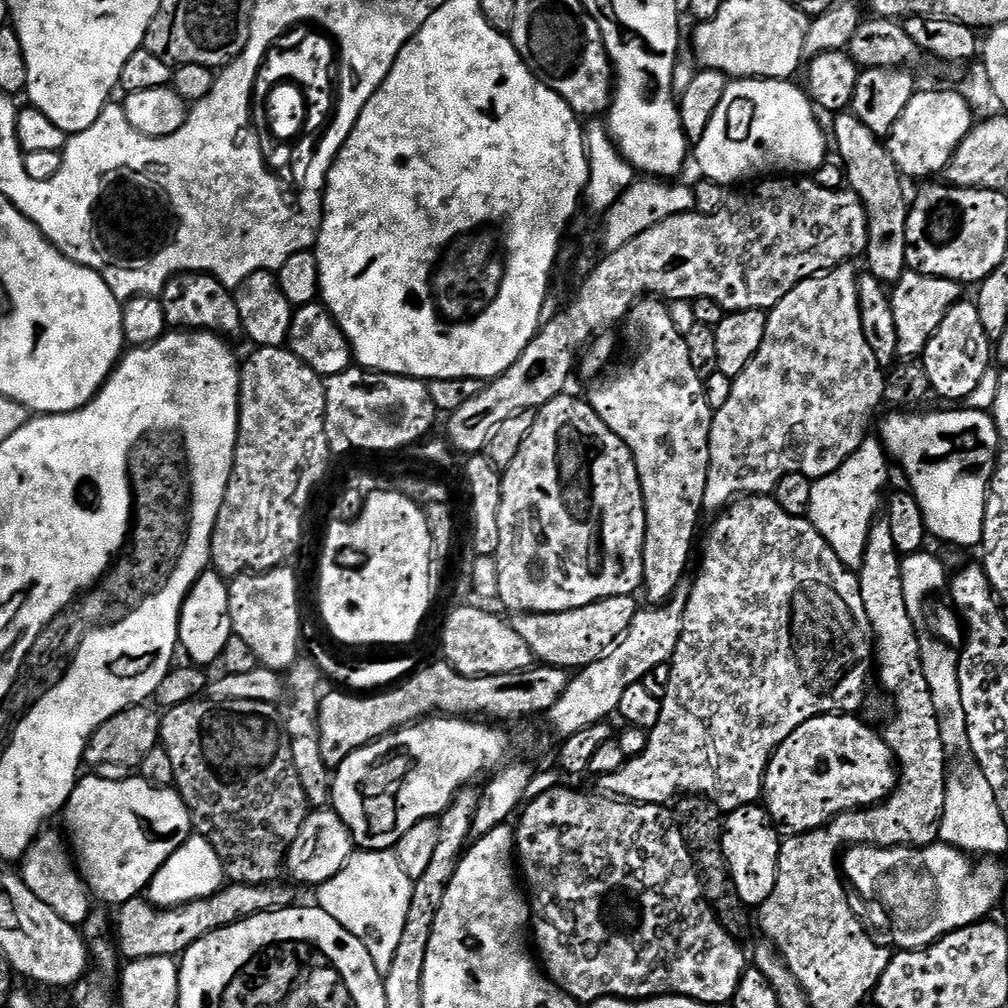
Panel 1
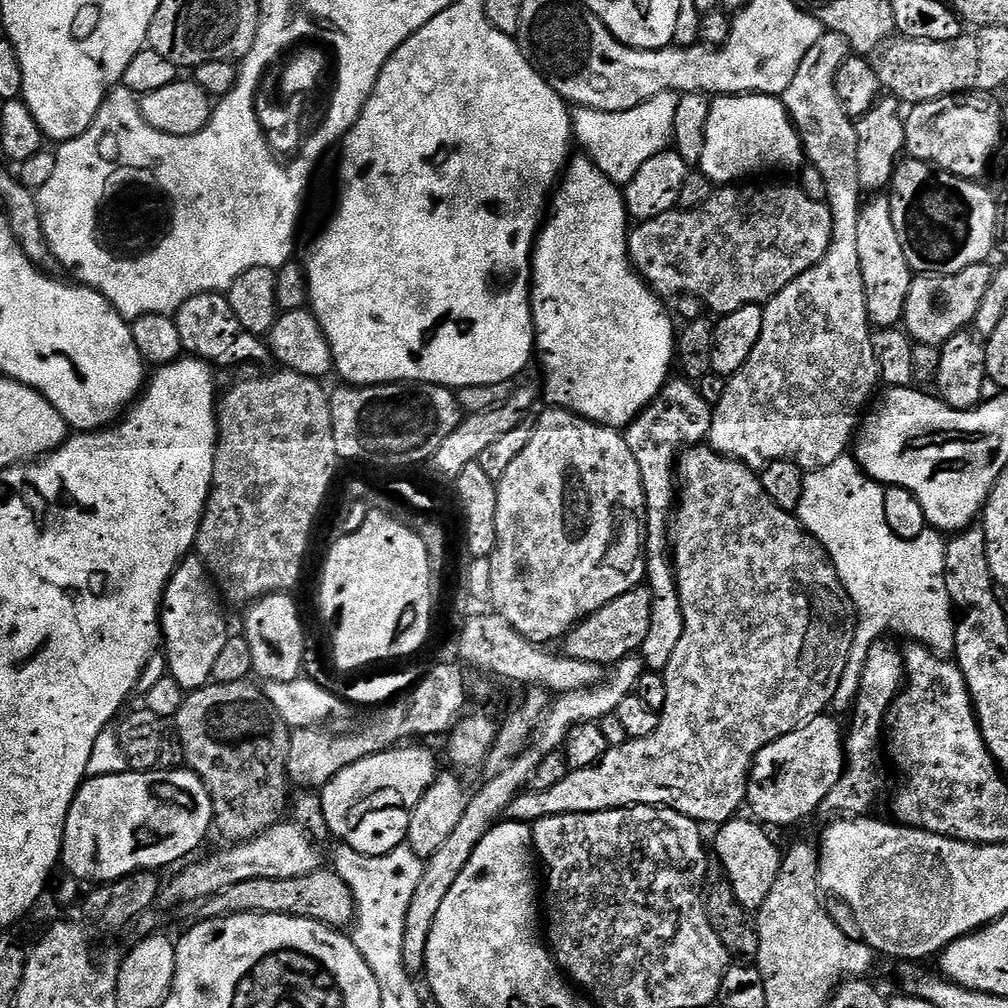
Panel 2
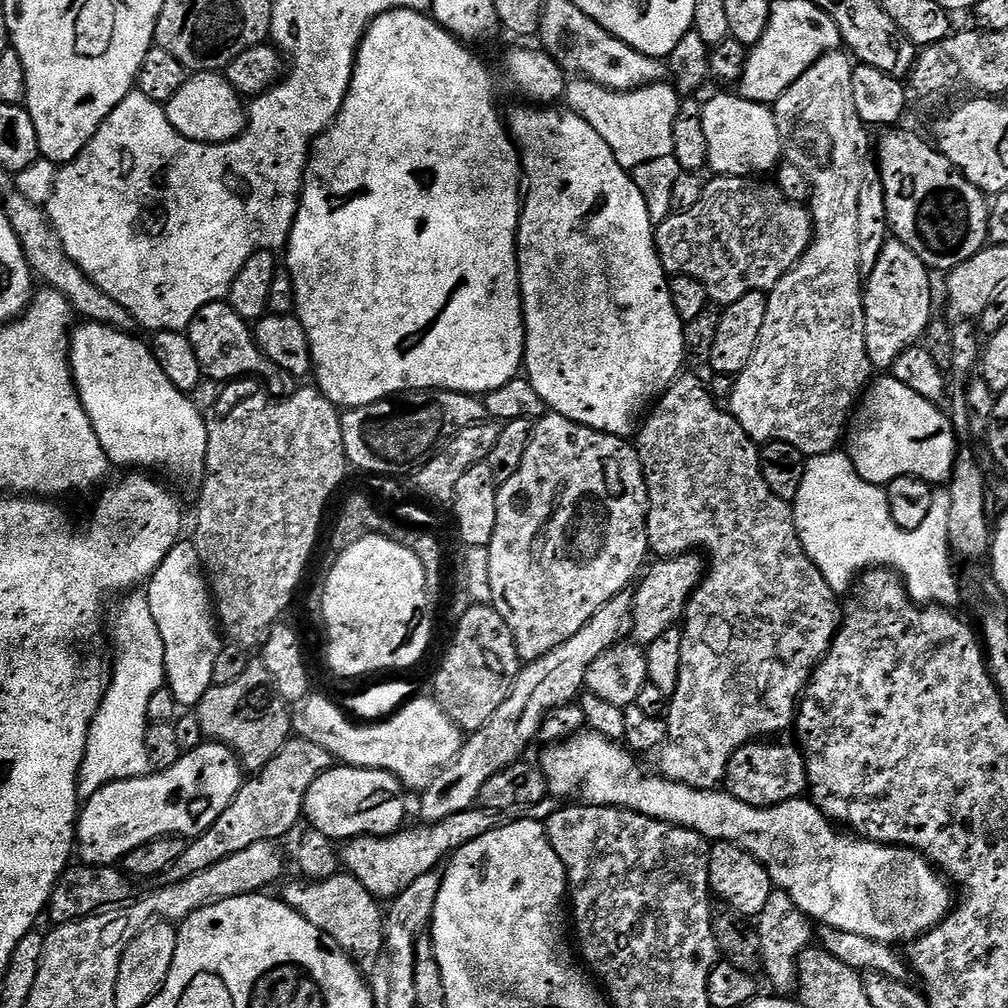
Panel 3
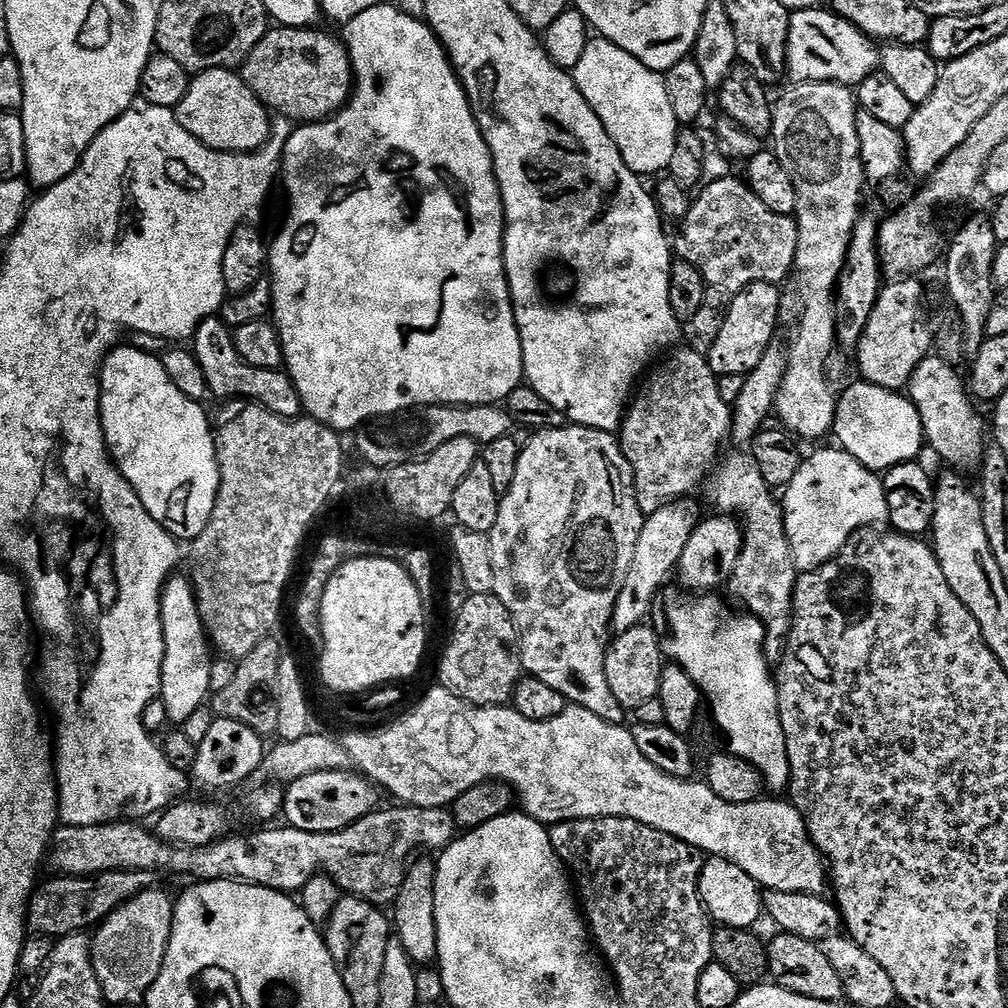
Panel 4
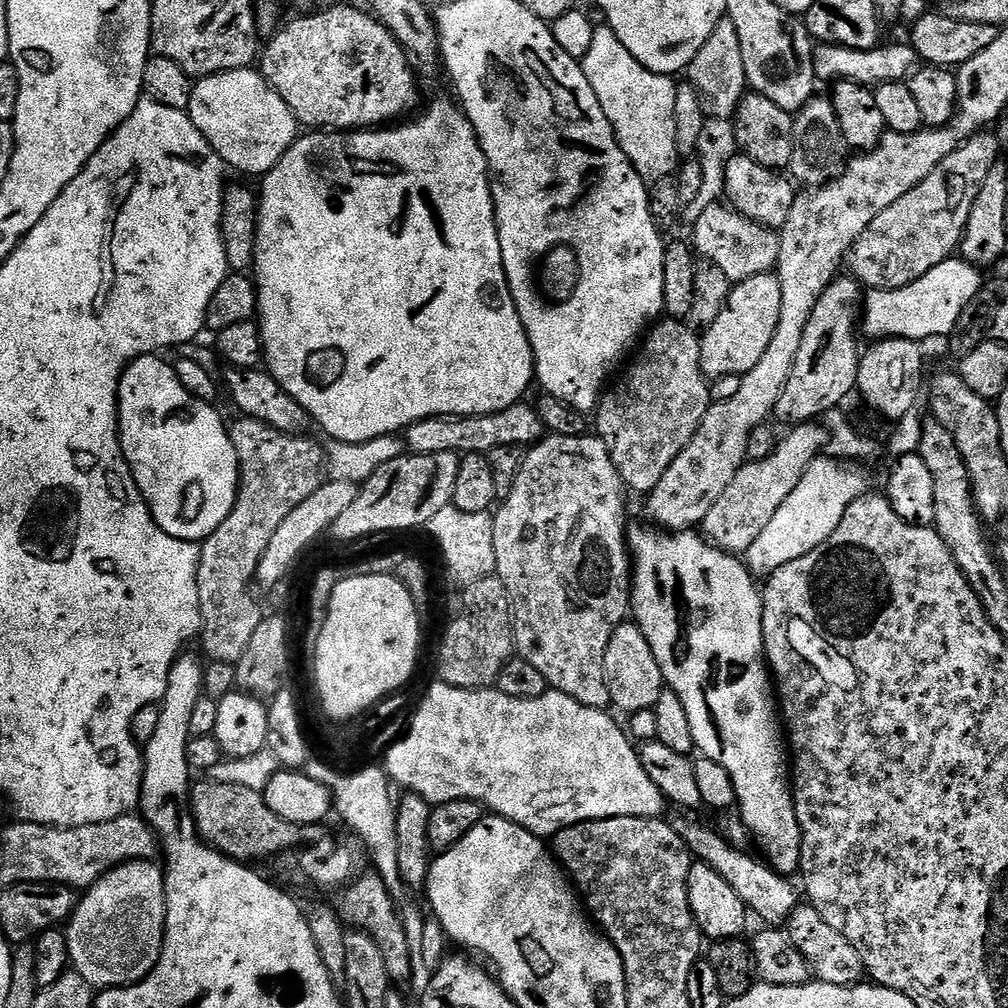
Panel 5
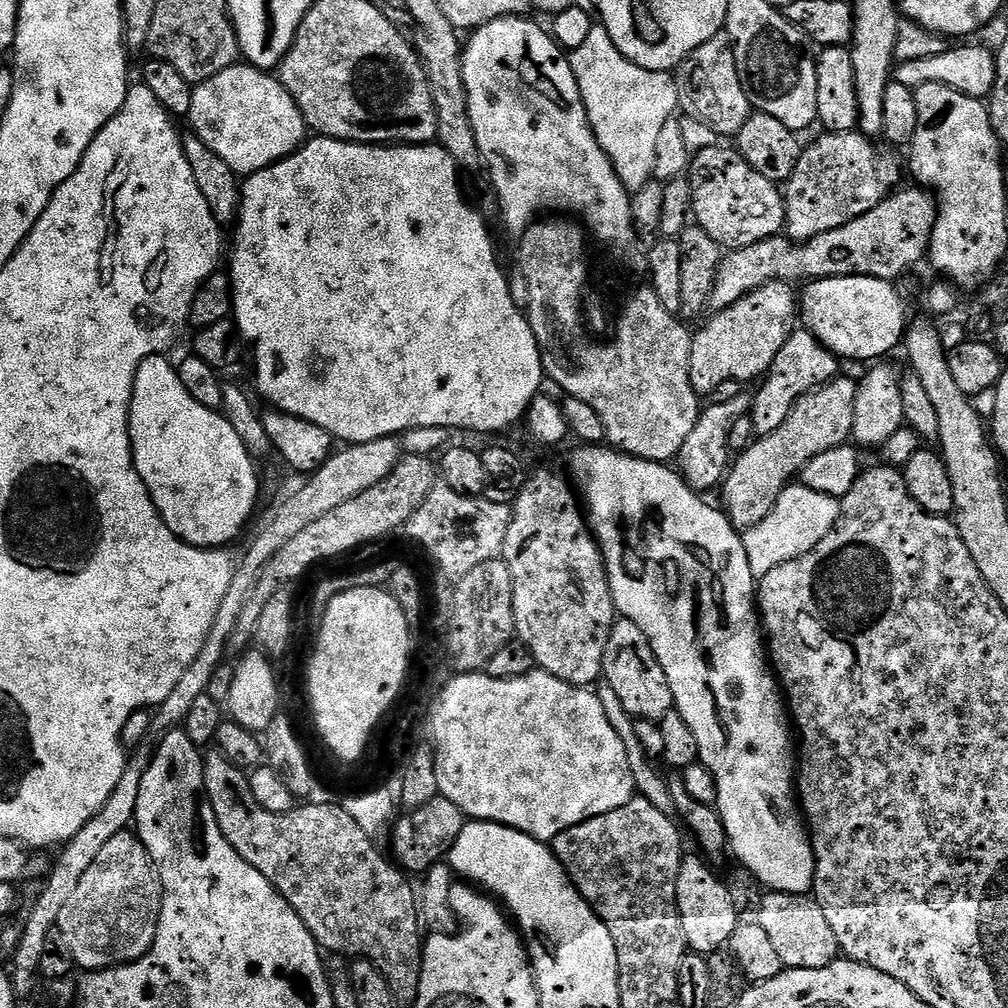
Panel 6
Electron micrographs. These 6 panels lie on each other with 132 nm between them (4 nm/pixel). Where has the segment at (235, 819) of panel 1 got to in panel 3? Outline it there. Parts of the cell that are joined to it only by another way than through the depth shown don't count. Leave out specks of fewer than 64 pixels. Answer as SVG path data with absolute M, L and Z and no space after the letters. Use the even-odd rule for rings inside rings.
M249 662L246 670L238 678L235 678L234 682L226 685L213 684L210 691L196 705L194 715L200 723L205 737L209 741L225 744L230 751L236 754L241 769L252 774L261 772L266 766L266 762L270 762L270 758L274 758L274 754L278 754L278 750L282 750L282 746L293 735L292 714L289 705L277 695L276 684L270 670L263 662Z

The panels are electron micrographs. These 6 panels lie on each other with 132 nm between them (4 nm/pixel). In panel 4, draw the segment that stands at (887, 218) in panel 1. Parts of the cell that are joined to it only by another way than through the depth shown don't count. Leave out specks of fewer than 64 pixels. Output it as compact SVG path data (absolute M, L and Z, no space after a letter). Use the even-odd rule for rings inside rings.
M905 278L885 283L878 294L874 314L870 314L870 322L866 322L866 330L856 343L856 364L871 387L891 392L907 389L914 370L933 351L934 328L931 323L928 325L924 288L918 281Z

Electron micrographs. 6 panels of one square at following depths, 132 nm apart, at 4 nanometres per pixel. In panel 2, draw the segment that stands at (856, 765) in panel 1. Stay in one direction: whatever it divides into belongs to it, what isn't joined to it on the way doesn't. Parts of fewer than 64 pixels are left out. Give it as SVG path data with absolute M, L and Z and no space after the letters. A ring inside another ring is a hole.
M828 714L815 716L801 728L794 729L790 734L770 742L765 748L758 750L748 775L746 804L749 809L752 807L751 815L759 823L765 826L777 824L780 828L786 827L787 824L796 824L799 820L806 819L815 808L819 809L823 805L826 794L830 794L830 790L834 790L834 782L838 782L838 778L842 778L844 773L846 736L842 731L842 724L840 728L839 722L831 720L831 718L836 719Z

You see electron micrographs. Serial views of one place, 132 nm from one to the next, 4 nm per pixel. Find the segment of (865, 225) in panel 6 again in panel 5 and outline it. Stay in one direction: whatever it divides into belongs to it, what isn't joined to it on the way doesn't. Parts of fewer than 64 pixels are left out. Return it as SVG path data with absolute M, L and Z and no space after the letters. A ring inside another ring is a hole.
M981 130L970 137L942 162L938 162L934 170L930 170L930 174L926 174L926 178L918 182L918 186L914 186L914 190L902 194L902 198L898 198L894 206L886 206L886 210L882 210L882 214L878 214L878 218L874 218L874 222L870 222L866 230L862 230L862 234L853 242L846 255L846 268L852 279L859 280L868 290L893 292L896 288L922 278L922 274L934 270L934 266L938 266L942 261L953 259L954 253L960 247L966 222L970 218L974 198L978 198L978 190L982 182L986 182L986 174L998 160L996 140L990 133L991 131Z

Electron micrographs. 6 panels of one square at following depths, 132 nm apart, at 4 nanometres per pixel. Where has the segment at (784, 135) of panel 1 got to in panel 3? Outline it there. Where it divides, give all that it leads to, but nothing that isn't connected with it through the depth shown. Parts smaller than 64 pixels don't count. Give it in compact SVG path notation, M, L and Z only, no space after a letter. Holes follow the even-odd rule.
M739 94L716 96L703 105L702 130L706 130L707 167L717 176L768 174L781 163L780 135L775 111L769 105L755 104Z

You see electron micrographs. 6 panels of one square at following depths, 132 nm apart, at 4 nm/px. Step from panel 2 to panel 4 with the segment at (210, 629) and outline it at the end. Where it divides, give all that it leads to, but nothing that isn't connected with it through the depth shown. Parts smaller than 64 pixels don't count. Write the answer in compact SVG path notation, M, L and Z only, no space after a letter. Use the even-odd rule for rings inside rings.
M174 574L160 593L160 617L163 624L164 654L159 699L166 702L166 714L173 725L182 726L194 710L205 707L210 696L210 670L214 654L191 579ZM205 699L205 700L204 700Z

